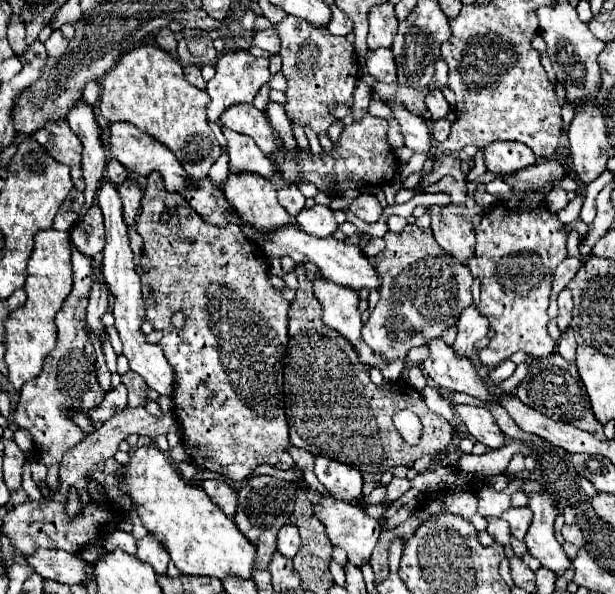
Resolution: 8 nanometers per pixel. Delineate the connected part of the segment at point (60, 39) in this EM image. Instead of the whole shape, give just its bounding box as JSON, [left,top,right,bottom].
[44,30,68,58]

